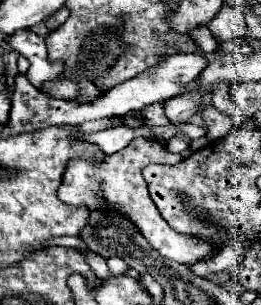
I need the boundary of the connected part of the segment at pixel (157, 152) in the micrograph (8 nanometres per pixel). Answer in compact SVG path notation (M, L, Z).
M136 138L130 142L130 146L126 146L118 154L106 156L106 162L98 166L90 166L90 162L70 162L70 166L66 168L66 178L58 188L58 196L72 206L88 206L88 208L106 206L106 208L122 210L122 214L126 214L138 226L138 230L142 230L144 238L164 258L182 264L196 264L200 260L212 258L218 252L218 246L204 238L192 234L180 234L174 228L170 228L166 220L160 216L160 212L156 210L148 194L148 186L142 178L142 168L146 168L148 164L178 164L178 162L182 162L180 154L172 154L162 146L154 146L150 138Z

